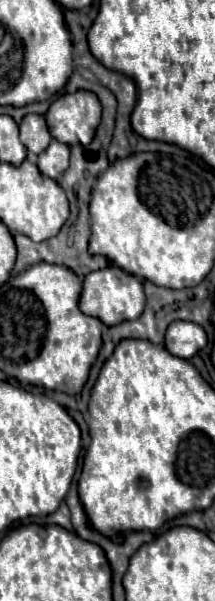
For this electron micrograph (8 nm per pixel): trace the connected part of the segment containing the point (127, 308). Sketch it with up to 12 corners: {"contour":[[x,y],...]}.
{"contour":[[116,265],[84,277],[80,311],[104,325],[138,319],[142,283]]}

